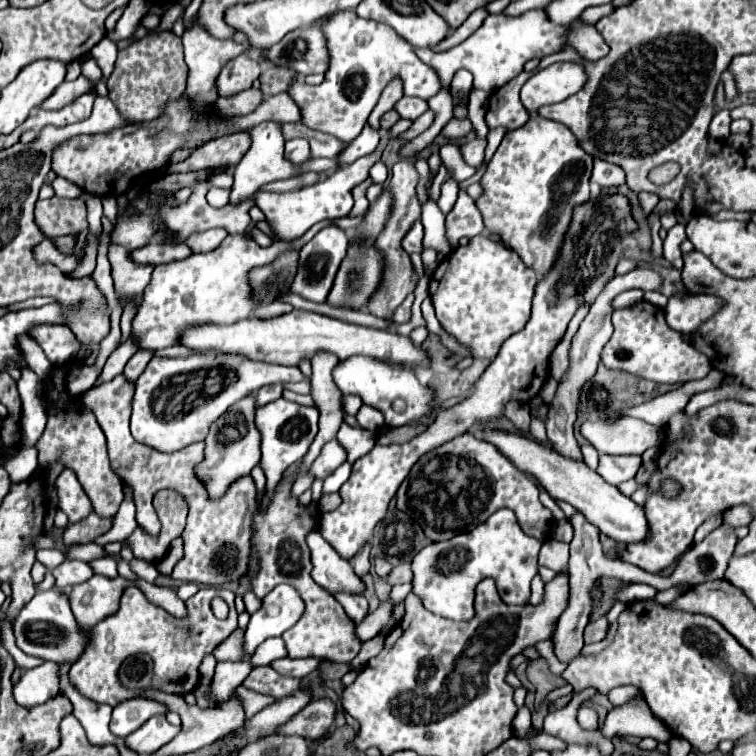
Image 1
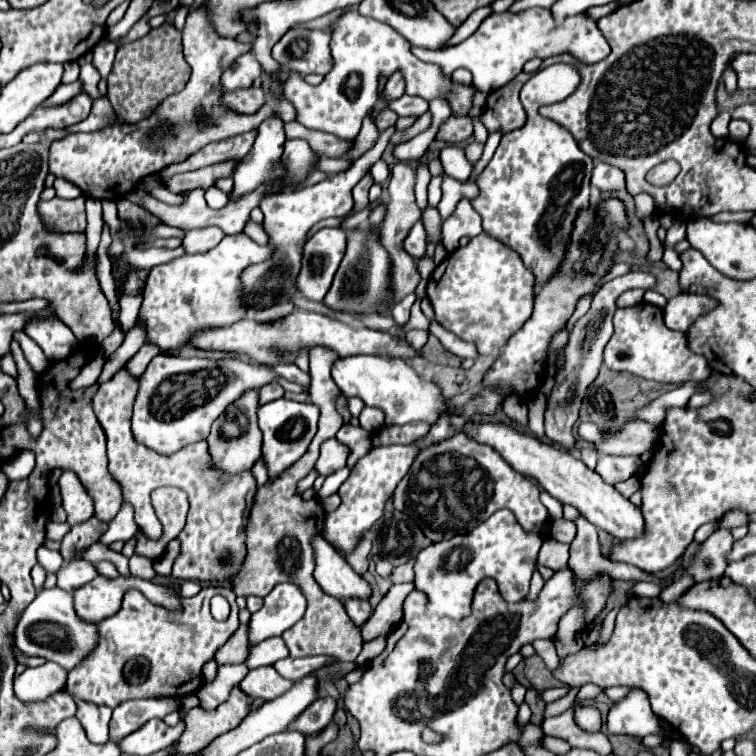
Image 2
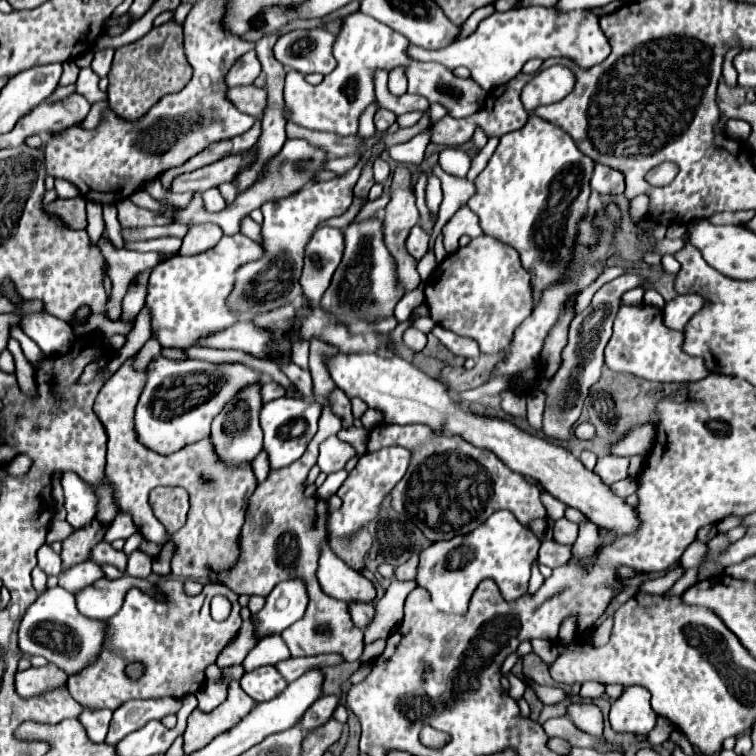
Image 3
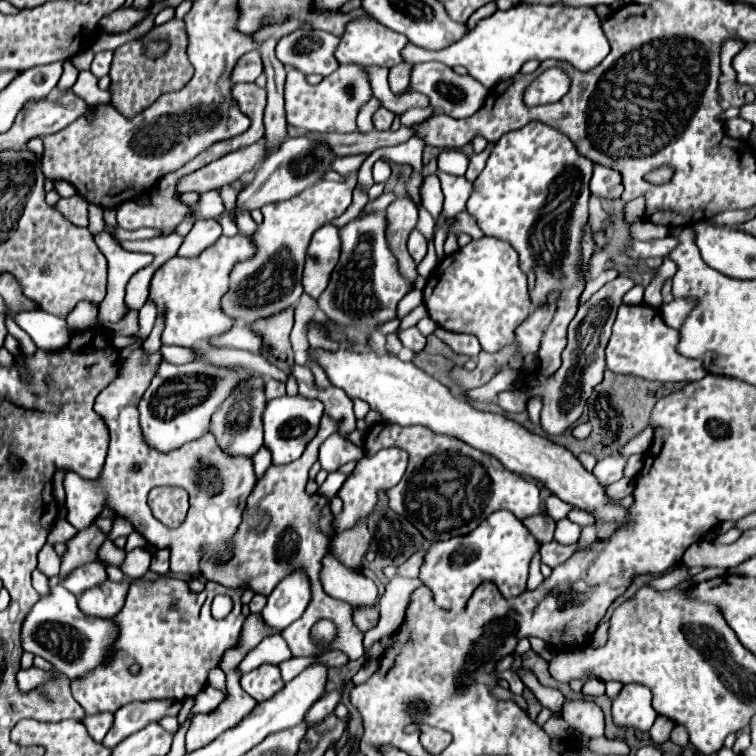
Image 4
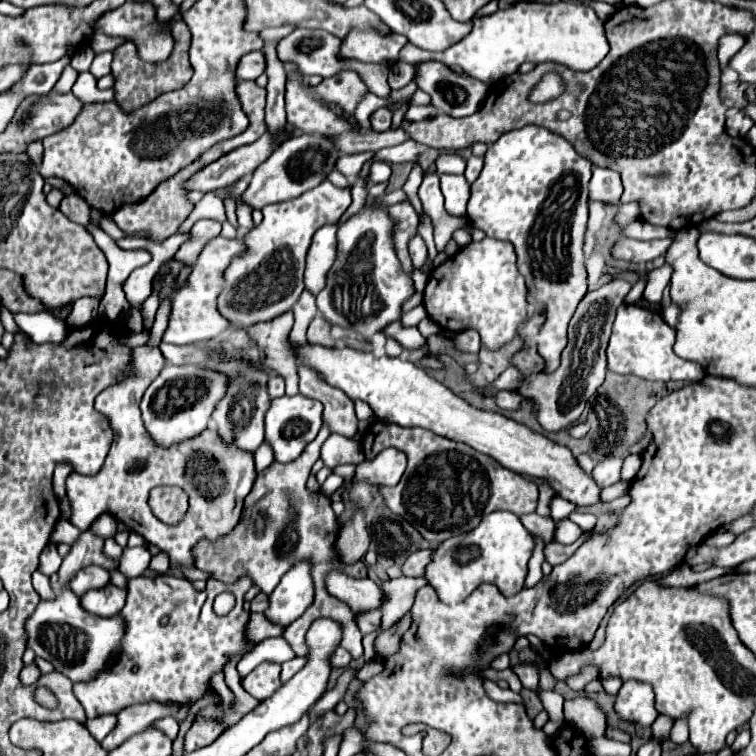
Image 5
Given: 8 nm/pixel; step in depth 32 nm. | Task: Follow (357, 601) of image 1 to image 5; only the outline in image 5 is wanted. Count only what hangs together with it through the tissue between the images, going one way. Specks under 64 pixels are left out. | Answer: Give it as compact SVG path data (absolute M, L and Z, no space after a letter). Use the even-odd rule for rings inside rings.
M366 612L366 616L358 616L356 624L364 634L370 634L380 628L382 622L382 612Z

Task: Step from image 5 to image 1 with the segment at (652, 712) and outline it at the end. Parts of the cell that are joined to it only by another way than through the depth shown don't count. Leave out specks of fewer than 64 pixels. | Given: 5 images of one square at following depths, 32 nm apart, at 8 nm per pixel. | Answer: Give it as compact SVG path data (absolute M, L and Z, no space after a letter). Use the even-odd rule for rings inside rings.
M642 694L634 696L634 700L628 700L622 706L612 708L600 732L608 738L616 734L632 734L638 738L652 736L658 738L660 742L668 742L672 738L670 732L666 732L664 724L650 712Z

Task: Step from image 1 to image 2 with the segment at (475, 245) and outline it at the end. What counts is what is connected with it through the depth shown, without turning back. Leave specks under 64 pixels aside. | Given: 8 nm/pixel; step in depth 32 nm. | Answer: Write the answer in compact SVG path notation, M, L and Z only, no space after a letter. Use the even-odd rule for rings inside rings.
M482 232L436 266L428 280L426 296L438 324L462 340L474 342L480 354L496 356L532 314L534 274L510 246Z

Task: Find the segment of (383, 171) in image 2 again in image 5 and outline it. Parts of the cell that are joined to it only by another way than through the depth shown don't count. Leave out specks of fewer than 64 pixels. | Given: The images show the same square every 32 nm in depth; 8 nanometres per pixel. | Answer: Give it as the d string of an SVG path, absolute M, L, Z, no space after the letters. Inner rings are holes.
M376 160L376 162L370 164L368 180L370 180L372 184L376 184L376 182L388 182L388 178L390 178L390 166L388 166L386 162Z

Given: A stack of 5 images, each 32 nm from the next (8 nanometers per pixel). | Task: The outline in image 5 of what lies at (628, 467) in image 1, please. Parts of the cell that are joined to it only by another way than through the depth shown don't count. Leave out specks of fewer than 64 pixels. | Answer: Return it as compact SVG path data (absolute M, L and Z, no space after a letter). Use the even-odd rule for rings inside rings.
M610 456L610 460L602 460L594 470L592 470L592 478L596 480L596 484L600 488L612 486L620 480L620 468L622 468L622 460Z

